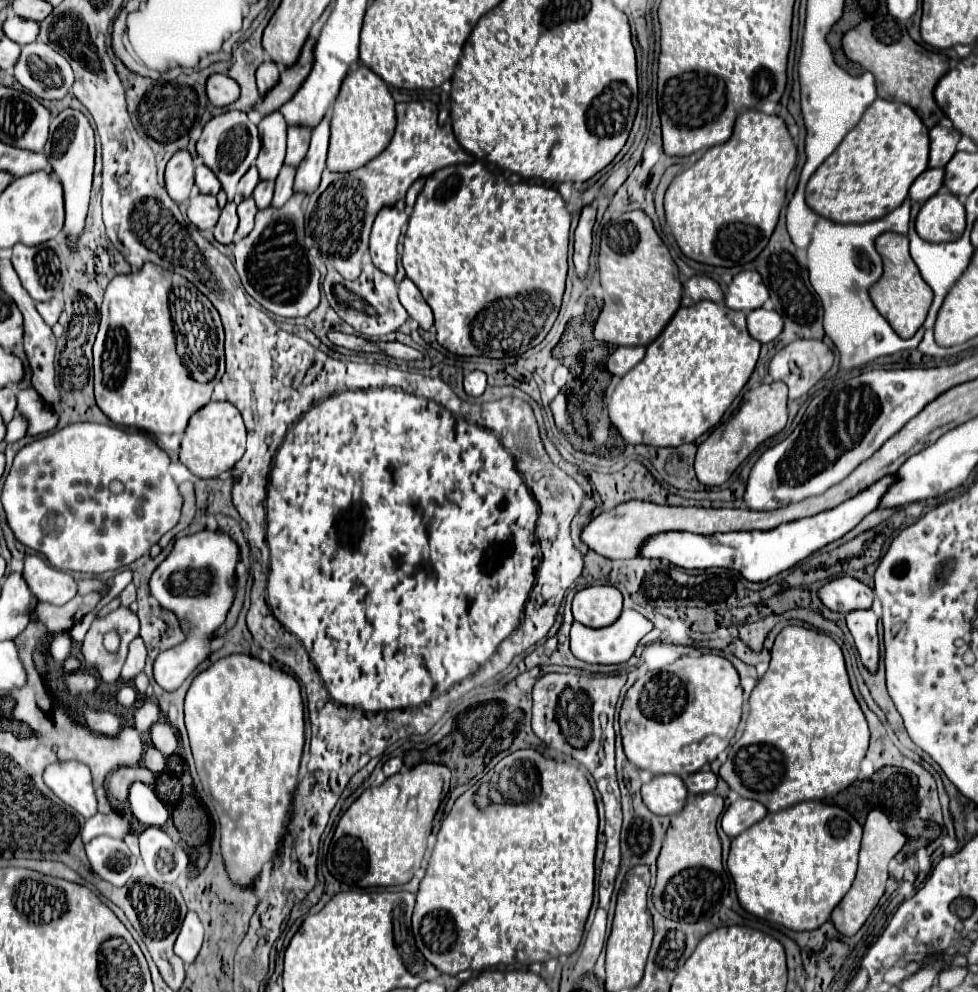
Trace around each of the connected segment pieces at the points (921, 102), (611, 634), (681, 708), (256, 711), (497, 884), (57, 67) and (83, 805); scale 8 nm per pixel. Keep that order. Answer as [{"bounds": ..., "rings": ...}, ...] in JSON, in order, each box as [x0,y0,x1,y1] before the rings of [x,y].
[{"bounds":[841,15,949,127],"rings":[[[889,15],[861,21],[857,27],[843,35],[841,43],[847,59],[857,61],[861,67],[873,73],[877,83],[877,95],[881,99],[903,101],[917,111],[925,127],[933,127],[933,89],[935,83],[949,69],[949,59],[945,55],[937,55],[919,47],[909,37],[907,29]]]},{"bounds":[571,609,653,665],"rings":[[[625,609],[613,625],[601,627],[601,629],[591,629],[575,621],[571,627],[571,653],[585,663],[599,663],[599,665],[625,663],[631,659],[641,637],[647,635],[651,629],[653,629],[653,623],[645,619],[641,613],[631,611],[631,609]]]},{"bounds":[619,655,743,775],"rings":[[[719,655],[681,657],[659,673],[639,677],[625,693],[619,715],[625,755],[653,775],[691,775],[729,747],[741,707],[743,689],[731,661]]]},{"bounds":[185,653,305,887],"rings":[[[245,653],[227,655],[201,671],[185,697],[185,725],[197,765],[197,775],[205,793],[211,793],[215,811],[221,821],[221,851],[227,871],[235,883],[247,887],[255,883],[261,867],[275,855],[285,821],[289,815],[291,791],[297,783],[299,761],[303,753],[303,719],[305,707],[301,687],[295,677],[283,669],[271,667]]]},{"bounds":[413,749,597,975],"rings":[[[519,749],[505,759],[501,759],[489,773],[487,773],[487,789],[475,785],[467,789],[451,807],[447,817],[441,823],[441,829],[437,833],[437,843],[433,847],[429,867],[425,871],[425,877],[421,879],[419,891],[417,891],[417,903],[413,911],[413,935],[417,941],[417,949],[423,953],[423,957],[439,969],[439,973],[457,975],[459,971],[471,969],[481,971],[483,967],[505,963],[511,965],[515,961],[531,965],[531,963],[545,963],[549,959],[557,959],[559,955],[571,955],[583,937],[583,927],[593,903],[593,881],[595,881],[595,845],[597,845],[597,807],[593,789],[587,781],[587,777],[579,771],[575,765],[557,763],[553,759],[543,757],[539,751],[533,749]]]},{"bounds":[15,41,75,99],"rings":[[[41,41],[21,47],[15,77],[27,91],[41,99],[63,99],[75,81],[69,61]]]},{"bounds":[43,761,97,819],"rings":[[[55,761],[45,769],[43,779],[63,803],[77,809],[85,819],[97,813],[93,777],[87,765],[77,761]]]}]

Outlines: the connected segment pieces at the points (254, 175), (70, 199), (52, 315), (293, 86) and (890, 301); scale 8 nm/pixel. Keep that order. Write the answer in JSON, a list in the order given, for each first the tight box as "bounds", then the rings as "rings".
[{"bounds":[235,167,261,203],"rings":[[[251,167],[251,169],[241,177],[241,181],[239,181],[237,195],[235,195],[235,203],[241,203],[243,199],[247,199],[247,197],[253,193],[253,189],[257,187],[257,183],[259,183],[259,181],[261,181],[261,179],[259,179],[257,169],[255,169],[255,167]]]},{"bounds":[45,109,95,247],"rings":[[[67,109],[51,121],[49,139],[47,139],[47,145],[45,145],[45,157],[47,157],[49,165],[53,167],[53,173],[63,183],[63,191],[65,191],[65,231],[69,235],[69,245],[73,247],[75,237],[81,233],[83,223],[85,223],[89,191],[91,191],[91,177],[93,177],[93,159],[95,159],[93,127],[81,111]]]},{"bounds":[37,299,61,325],"rings":[[[51,299],[47,303],[37,303],[37,311],[43,317],[43,321],[47,321],[47,325],[55,325],[61,313],[61,303],[57,299]]]},{"bounds":[255,37,315,115],"rings":[[[309,37],[303,45],[303,51],[299,55],[297,65],[287,67],[281,71],[281,79],[277,83],[275,89],[271,89],[257,105],[255,109],[263,115],[269,115],[273,111],[277,111],[283,103],[287,103],[297,89],[303,85],[305,77],[309,77],[311,69],[313,69],[313,47],[315,47],[315,37]]]},{"bounds":[869,233,933,339],"rings":[[[883,233],[877,237],[875,241],[877,253],[883,259],[883,275],[881,279],[869,289],[869,297],[873,301],[873,305],[877,307],[877,311],[889,321],[889,325],[895,329],[895,333],[903,339],[909,339],[915,335],[915,331],[923,325],[927,311],[931,307],[931,299],[933,299],[933,291],[931,287],[923,281],[917,265],[913,263],[911,255],[909,255],[909,241],[905,235],[897,235],[897,233]]]}]

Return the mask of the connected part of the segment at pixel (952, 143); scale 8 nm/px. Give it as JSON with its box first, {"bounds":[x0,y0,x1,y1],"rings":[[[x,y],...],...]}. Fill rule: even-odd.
{"bounds":[929,125,961,167],"rings":[[[935,125],[929,131],[929,139],[931,139],[929,167],[945,167],[949,163],[949,159],[955,155],[955,147],[957,147],[957,143],[961,139],[959,131]]]}

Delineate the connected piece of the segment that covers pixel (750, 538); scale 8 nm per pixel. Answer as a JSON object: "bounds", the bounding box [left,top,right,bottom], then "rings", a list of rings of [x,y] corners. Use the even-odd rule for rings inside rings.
{"bounds":[641,475,895,583],"rings":[[[895,475],[883,477],[863,493],[855,495],[853,499],[837,505],[831,511],[821,511],[813,517],[805,517],[801,521],[791,521],[785,525],[779,525],[771,531],[745,531],[745,533],[715,533],[715,535],[695,535],[685,531],[669,531],[659,533],[645,541],[641,547],[641,557],[649,559],[665,559],[677,567],[683,569],[733,569],[739,571],[747,581],[761,583],[767,581],[781,571],[791,569],[811,553],[823,549],[825,545],[841,539],[845,533],[849,533],[865,515],[869,515],[881,499],[881,493],[887,491],[887,487],[895,481]]]}

